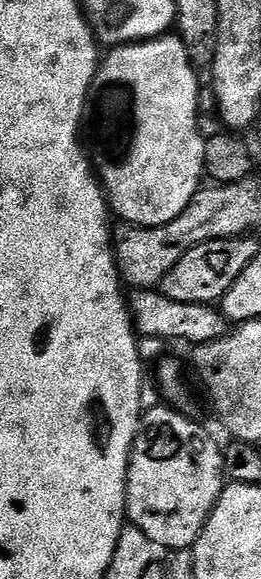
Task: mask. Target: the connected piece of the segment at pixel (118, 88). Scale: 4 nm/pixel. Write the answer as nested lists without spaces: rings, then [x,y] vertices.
[[[165,34],[156,36],[152,40],[140,40],[137,44],[121,44],[113,47],[112,52],[103,57],[100,67],[96,70],[96,76],[92,80],[92,88],[88,92],[88,103],[86,105],[86,116],[90,121],[92,119],[92,148],[96,151],[94,160],[95,167],[98,169],[98,179],[103,187],[104,194],[108,198],[108,207],[113,213],[116,212],[121,217],[123,223],[136,224],[139,228],[157,228],[166,226],[166,222],[174,222],[190,206],[194,194],[199,192],[202,187],[202,181],[205,179],[204,171],[204,141],[205,133],[200,133],[200,80],[197,69],[194,67],[186,46],[181,42],[179,35]]]

